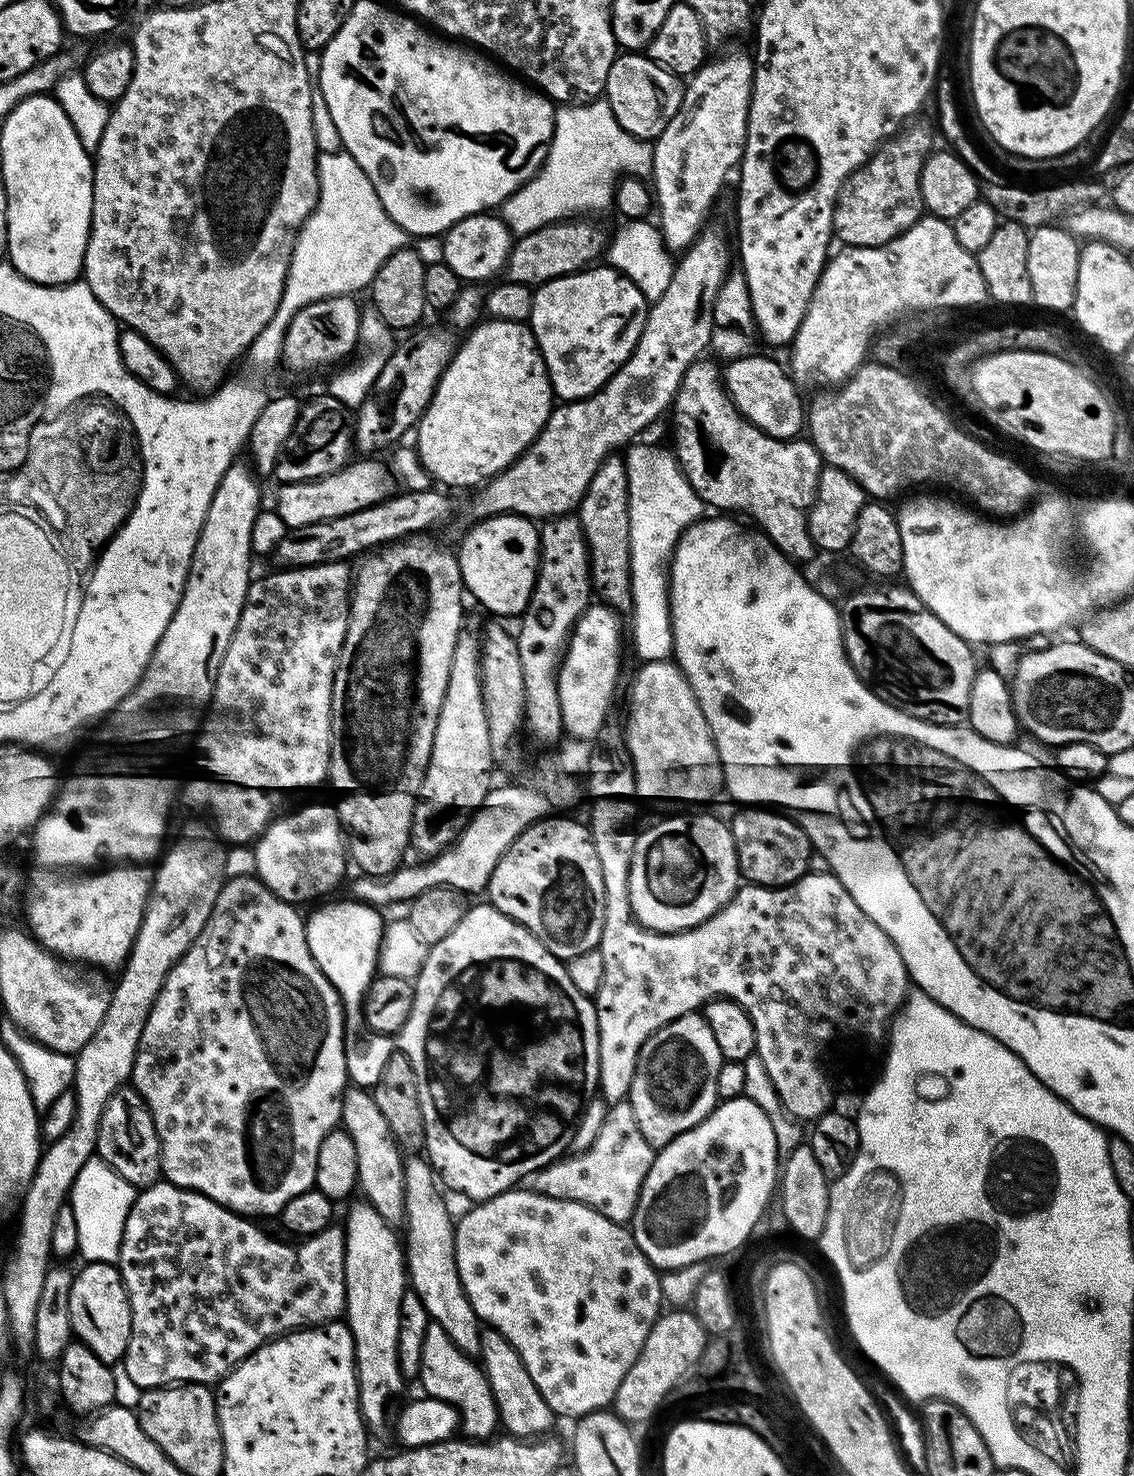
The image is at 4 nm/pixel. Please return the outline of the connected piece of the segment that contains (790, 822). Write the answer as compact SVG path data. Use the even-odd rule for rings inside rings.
M744 806L739 811L740 813L730 820L730 827L740 863L741 877L745 881L760 884L763 888L785 888L795 880L801 880L809 871L808 859L814 856L812 843L808 841L808 835L804 833L804 829L791 815L781 814L764 806Z

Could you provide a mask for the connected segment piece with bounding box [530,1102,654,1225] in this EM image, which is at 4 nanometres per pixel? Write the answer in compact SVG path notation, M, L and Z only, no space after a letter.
M616 1102L605 1111L602 1130L598 1130L598 1138L594 1138L592 1145L584 1152L548 1165L546 1174L533 1175L530 1188L543 1196L585 1204L615 1224L627 1225L636 1212L636 1203L653 1155L654 1145L644 1137L642 1130L638 1130L638 1118L634 1118L632 1105Z

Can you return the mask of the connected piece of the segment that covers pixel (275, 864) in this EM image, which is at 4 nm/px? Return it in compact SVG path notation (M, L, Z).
M331 803L304 804L285 816L277 815L256 837L254 847L255 875L271 892L275 892L278 898L290 904L303 906L307 900L319 901L324 898L319 896L334 891L344 876L346 836Z

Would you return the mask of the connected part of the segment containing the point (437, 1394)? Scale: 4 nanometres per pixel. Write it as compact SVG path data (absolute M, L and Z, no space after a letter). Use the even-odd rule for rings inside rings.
M429 1323L422 1342L422 1362L418 1380L419 1383L424 1383L424 1388L428 1391L425 1393L431 1399L444 1400L456 1409L458 1424L465 1437L476 1442L484 1442L493 1435L492 1431L497 1431L496 1403L481 1365L473 1357L458 1350L458 1346L450 1342L446 1330L442 1330L442 1326L434 1323Z

